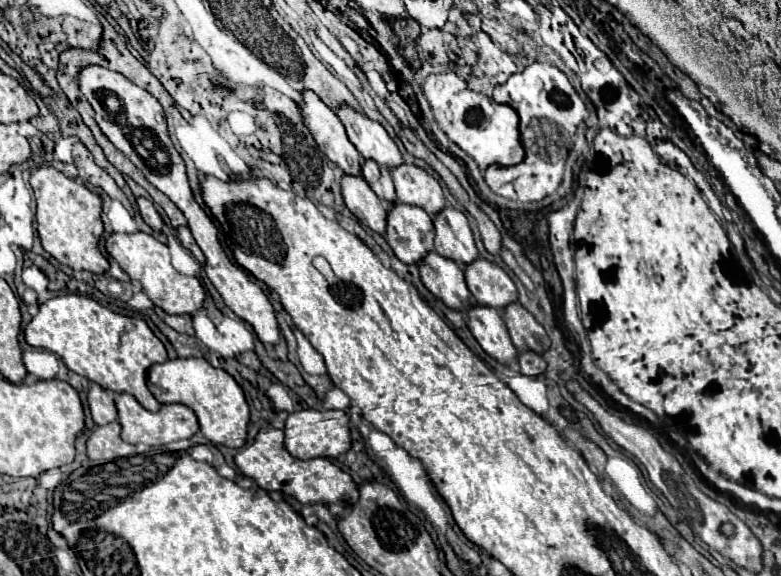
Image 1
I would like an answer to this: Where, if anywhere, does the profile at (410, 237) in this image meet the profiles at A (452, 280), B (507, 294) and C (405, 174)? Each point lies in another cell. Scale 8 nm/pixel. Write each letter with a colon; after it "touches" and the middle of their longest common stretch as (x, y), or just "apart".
A: touches (423, 255)
B: apart
C: touches (415, 205)

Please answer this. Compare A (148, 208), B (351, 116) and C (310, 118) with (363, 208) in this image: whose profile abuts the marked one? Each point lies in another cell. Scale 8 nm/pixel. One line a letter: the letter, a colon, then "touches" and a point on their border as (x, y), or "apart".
A: apart
B: apart
C: touches (351, 173)

